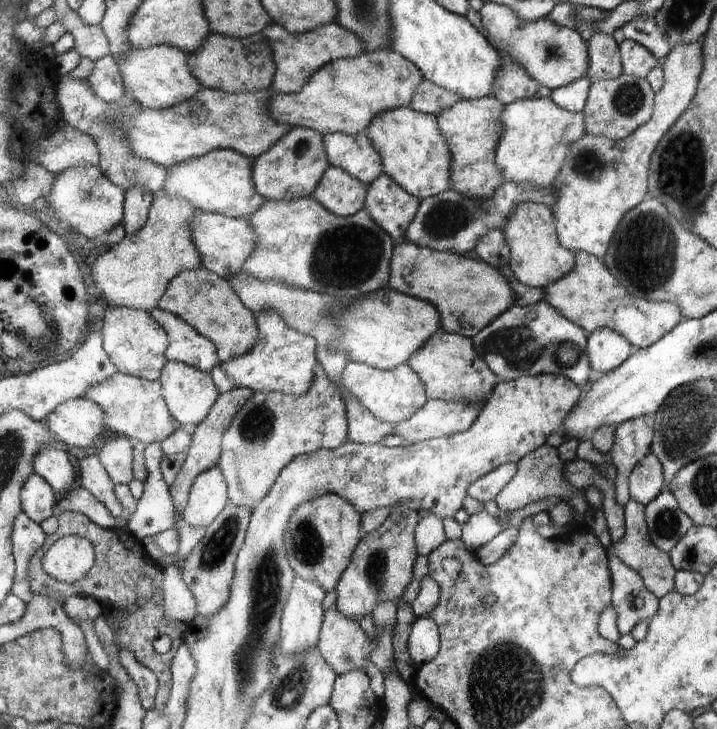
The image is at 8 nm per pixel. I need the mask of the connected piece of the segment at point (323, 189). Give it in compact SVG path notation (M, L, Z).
M329 166L311 197L319 201L328 212L346 218L362 210L369 190L367 184L356 180L343 168Z

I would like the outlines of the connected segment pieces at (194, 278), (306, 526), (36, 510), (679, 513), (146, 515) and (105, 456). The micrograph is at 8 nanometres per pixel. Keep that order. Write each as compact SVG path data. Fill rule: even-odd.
M203 266L176 275L167 287L166 294L159 300L159 307L183 317L192 328L213 341L218 346L221 362L248 355L259 344L259 325L255 313L240 300L223 277Z
M328 493L307 502L292 515L284 535L287 554L297 579L308 584L321 585L327 591L335 592L343 572L354 558L355 548L362 542L361 513L338 494Z
M35 473L28 479L23 490L23 510L32 517L32 520L43 524L45 520L56 515L59 508L60 494L40 474Z
M668 490L647 504L644 510L652 544L667 553L674 550L680 539L695 526L682 510L678 498Z
M150 443L145 446L143 456L145 462L145 474L142 476L144 492L142 498L137 500L134 514L132 514L132 516L127 516L127 529L140 539L155 536L164 530L177 528L179 524L183 524L182 514L176 514L176 510L174 510L174 500L172 500L172 496L170 496L169 486L166 485L164 478L162 478L162 473L160 473L162 455L163 450L159 443Z
M113 433L113 436L106 438L99 455L104 470L115 485L128 485L132 478L138 476L132 470L133 441L127 436Z

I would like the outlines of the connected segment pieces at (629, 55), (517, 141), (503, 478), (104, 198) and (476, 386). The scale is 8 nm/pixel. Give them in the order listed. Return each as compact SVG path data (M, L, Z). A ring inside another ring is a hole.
M624 39L619 48L622 50L623 74L634 75L645 79L661 62L655 57L651 49L644 45L636 44L636 41Z
M551 98L520 99L506 104L503 110L503 136L499 140L498 165L503 180L530 182L548 188L563 168L567 152L586 134L583 112L570 112L554 104Z
M514 463L503 464L502 467L495 468L494 471L484 475L482 479L476 480L468 487L467 494L486 506L495 500L498 492L514 478L517 465Z
M76 166L56 176L48 204L55 218L67 223L69 228L79 232L82 237L105 240L111 230L123 224L126 198L126 190L108 178L101 166Z
M439 329L419 350L407 360L418 373L419 379L426 385L428 399L480 400L482 396L490 395L498 382L498 377L475 348L472 337L449 333Z

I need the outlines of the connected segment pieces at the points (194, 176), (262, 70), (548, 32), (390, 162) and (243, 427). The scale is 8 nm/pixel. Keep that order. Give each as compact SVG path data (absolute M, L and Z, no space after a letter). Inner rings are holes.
M214 149L202 156L192 156L168 169L167 180L161 192L168 196L179 196L192 202L200 211L222 214L222 216L247 219L263 206L265 198L256 192L252 180L251 157L232 149Z
M210 33L198 51L188 54L191 72L207 89L232 94L238 92L266 92L274 87L275 59L271 41L262 33L243 39Z
M485 2L478 13L491 44L498 52L512 58L538 84L554 90L586 76L590 66L590 46L578 31L554 24L548 16L540 20L518 18L512 8L495 2Z
M410 107L394 108L386 111L371 123L366 135L374 142L374 147L383 157L383 174L392 177L412 196L419 197L421 200L428 197L442 195L449 188L454 186L450 179L450 172L454 170L454 154L450 152L450 145L447 137L439 125L437 116L418 112Z
M321 369L317 371L315 375L314 386L304 396L292 396L285 395L281 392L267 392L267 393L255 393L251 396L249 402L238 412L234 418L234 422L228 427L226 434L223 435L222 444L222 458L219 460L217 466L223 470L223 476L227 480L227 488L229 490L229 498L232 504L236 504L244 507L256 507L262 502L268 494L271 492L271 488L274 486L276 479L282 474L283 468L291 462L291 460L297 459L300 455L310 455L319 451L320 449L332 450L338 447L342 447L344 443L348 441L348 420L347 420L347 408L343 400L343 396L340 393L339 386L332 381L329 376Z

